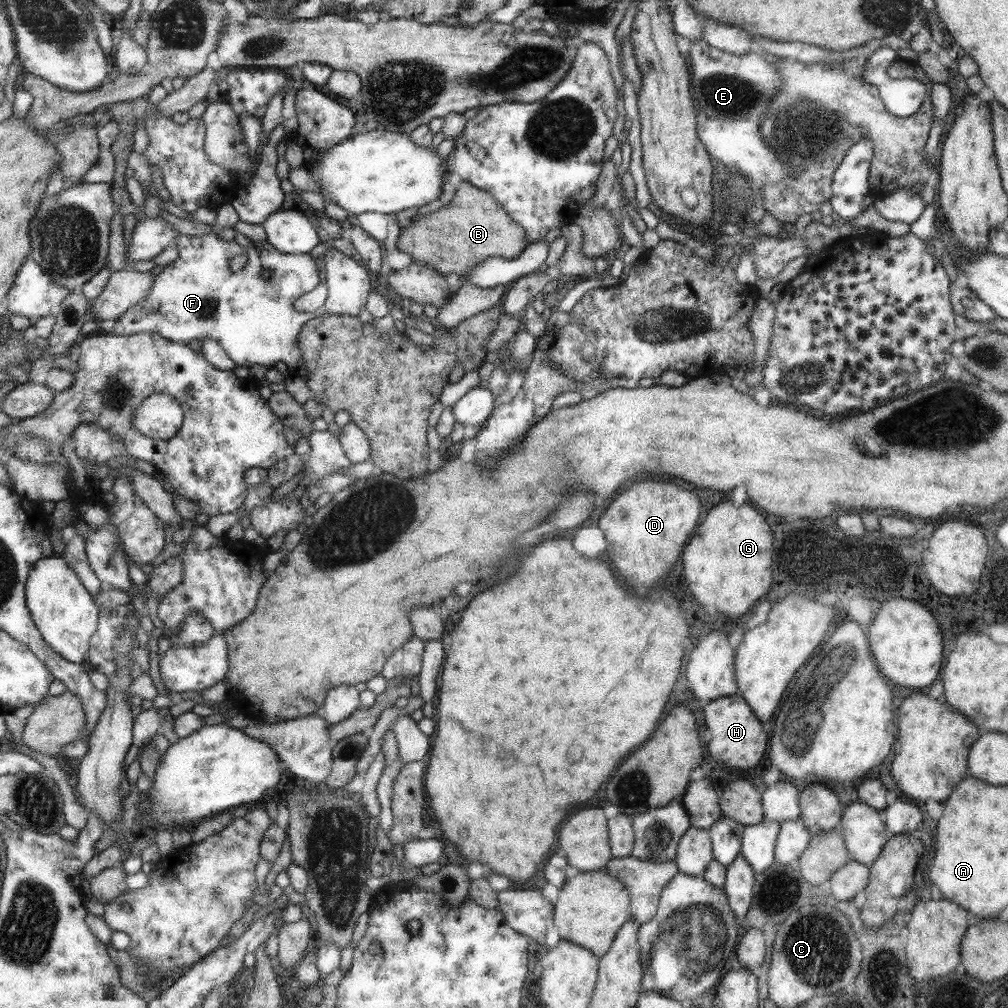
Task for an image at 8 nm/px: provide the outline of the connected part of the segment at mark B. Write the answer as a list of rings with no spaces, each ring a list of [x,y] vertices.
[[[463,181],[457,186],[447,205],[431,213],[419,215],[409,227],[400,229],[396,247],[411,256],[413,261],[427,263],[428,267],[440,275],[453,273],[460,278],[485,258],[510,260],[521,255],[531,244],[525,241],[522,230],[504,208],[497,204],[495,197]]]

